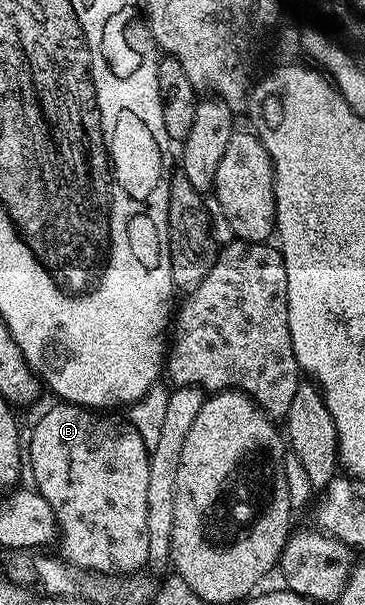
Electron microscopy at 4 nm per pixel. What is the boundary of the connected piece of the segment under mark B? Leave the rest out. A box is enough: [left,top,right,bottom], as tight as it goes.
[28,404,150,576]

